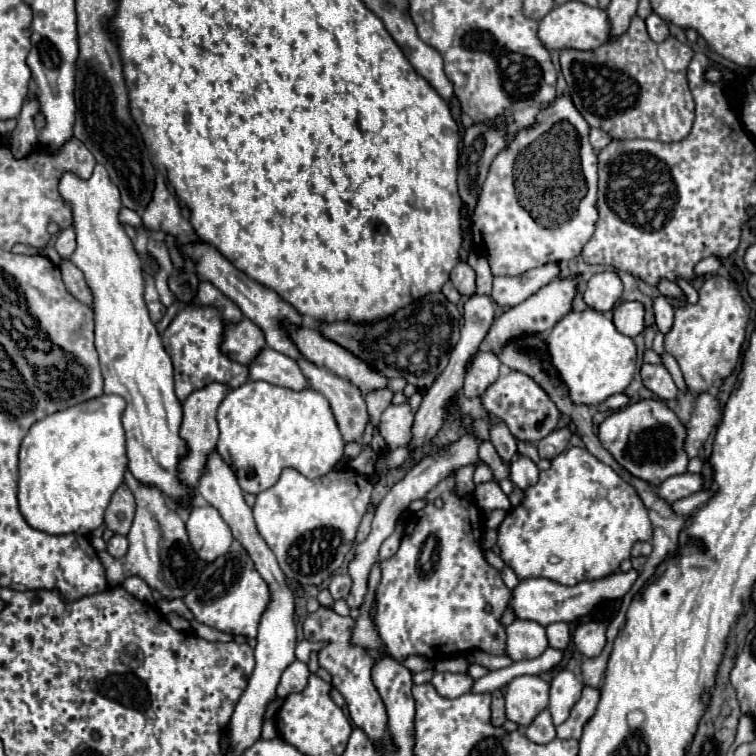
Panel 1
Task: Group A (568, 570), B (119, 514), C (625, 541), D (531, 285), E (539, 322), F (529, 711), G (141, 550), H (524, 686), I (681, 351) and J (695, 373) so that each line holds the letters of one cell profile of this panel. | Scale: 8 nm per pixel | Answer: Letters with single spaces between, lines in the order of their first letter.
A C
B
D
E
F H
G
I J

